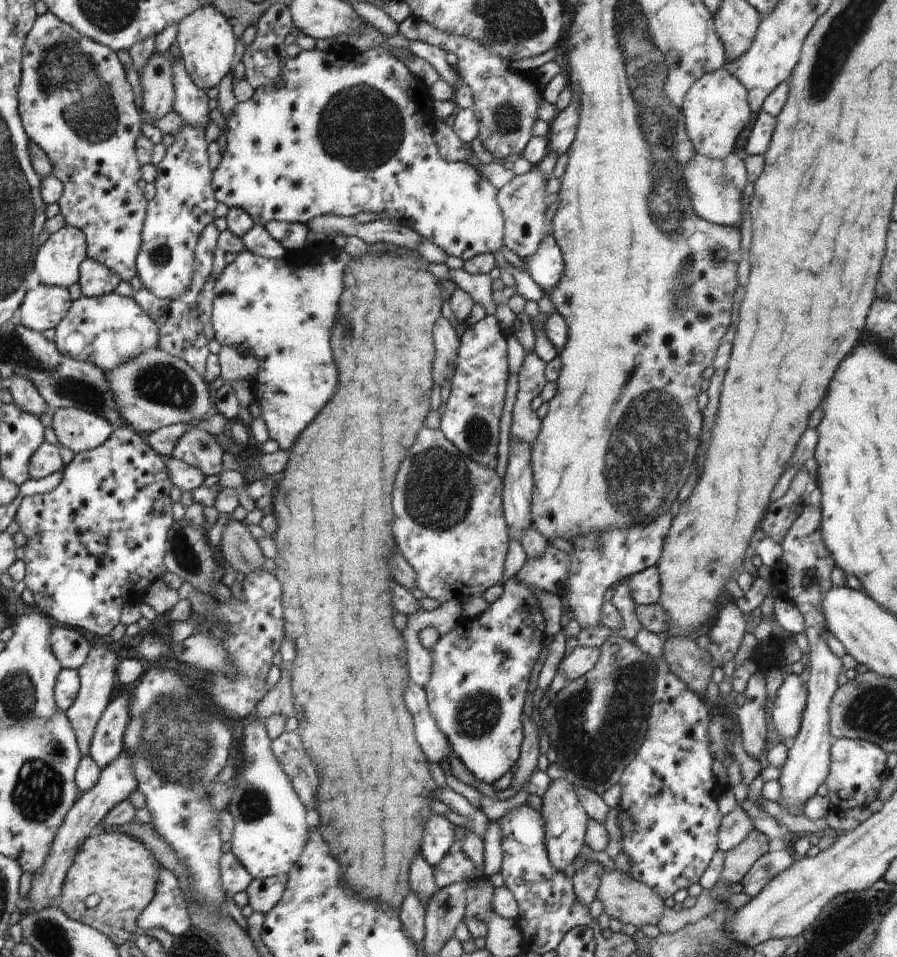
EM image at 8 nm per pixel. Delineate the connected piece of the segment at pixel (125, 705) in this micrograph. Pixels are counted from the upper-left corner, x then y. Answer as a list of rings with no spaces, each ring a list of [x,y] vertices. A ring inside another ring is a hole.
[[[122,693],[108,703],[96,723],[89,755],[101,770],[119,757],[125,746],[123,736],[128,726],[131,702],[128,693]]]

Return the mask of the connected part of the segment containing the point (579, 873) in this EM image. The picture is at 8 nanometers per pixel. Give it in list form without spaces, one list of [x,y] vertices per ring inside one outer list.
[[[579,853],[572,865],[575,868],[572,879],[575,895],[578,901],[588,907],[597,896],[597,888],[603,875],[603,864]]]

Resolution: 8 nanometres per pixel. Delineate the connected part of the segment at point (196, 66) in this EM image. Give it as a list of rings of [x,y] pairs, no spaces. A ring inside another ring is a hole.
[[[204,5],[193,10],[177,25],[177,43],[181,50],[181,58],[188,76],[203,91],[216,88],[224,74],[230,72],[234,58],[233,25],[230,20],[214,5]]]

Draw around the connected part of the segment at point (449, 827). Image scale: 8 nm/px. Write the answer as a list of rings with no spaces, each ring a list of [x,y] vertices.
[[[435,812],[428,819],[430,819],[430,836],[426,836],[426,848],[421,848],[420,852],[434,868],[451,850],[455,841],[455,826],[444,815]]]

